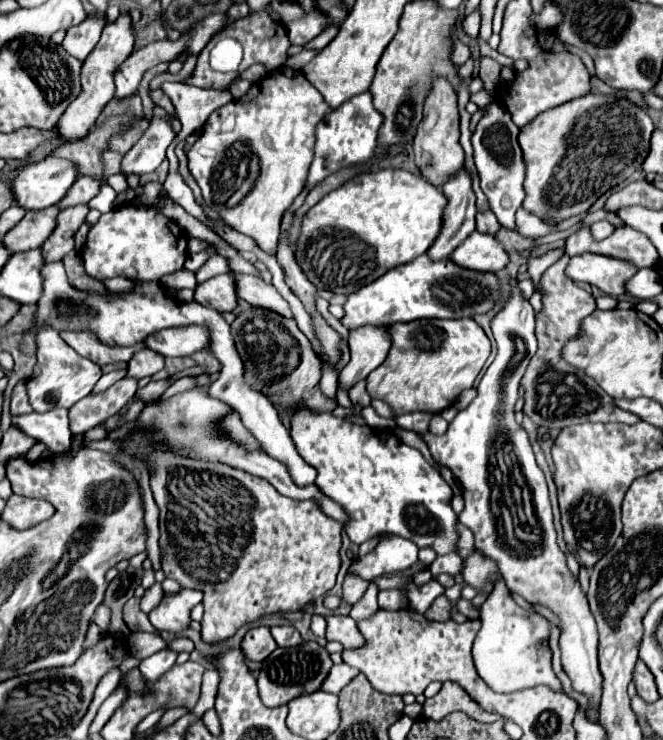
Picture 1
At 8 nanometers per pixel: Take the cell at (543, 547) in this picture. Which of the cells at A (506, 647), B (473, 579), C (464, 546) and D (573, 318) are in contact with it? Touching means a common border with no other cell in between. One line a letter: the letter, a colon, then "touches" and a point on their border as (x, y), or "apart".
A: touches (506, 585)
B: touches (491, 559)
C: touches (471, 532)
D: touches (535, 350)

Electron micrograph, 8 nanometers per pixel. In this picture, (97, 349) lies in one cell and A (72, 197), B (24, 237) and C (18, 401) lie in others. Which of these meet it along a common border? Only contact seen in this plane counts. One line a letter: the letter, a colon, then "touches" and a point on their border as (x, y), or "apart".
A: apart
B: apart
C: apart

